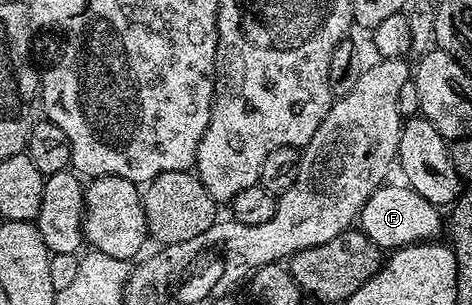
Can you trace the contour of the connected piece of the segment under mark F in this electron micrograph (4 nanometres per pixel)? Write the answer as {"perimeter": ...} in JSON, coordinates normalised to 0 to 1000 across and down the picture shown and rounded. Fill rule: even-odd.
{"perimeter":[[[814,607],[773,659],[773,672],[761,689],[756,721],[758,754],[767,757],[782,790],[790,790],[805,816],[843,816],[864,810],[869,797],[900,797],[924,780],[930,754],[941,754],[943,718],[934,708],[932,682],[917,675],[892,633],[883,633],[871,613],[843,607],[826,613]]]}

